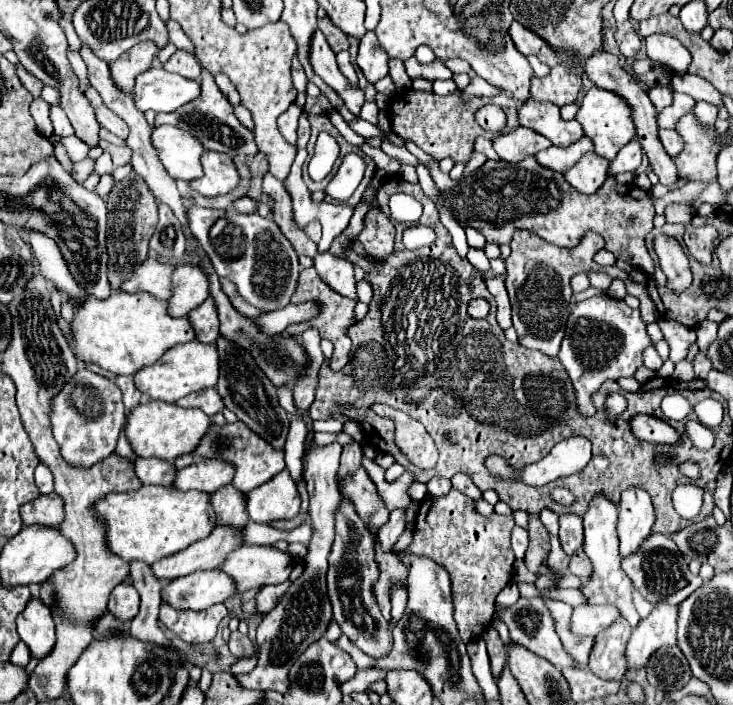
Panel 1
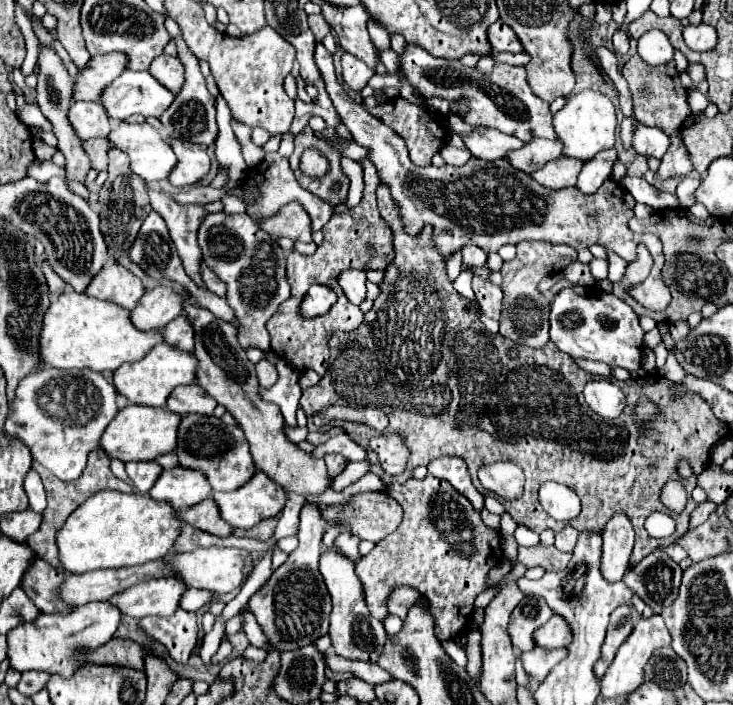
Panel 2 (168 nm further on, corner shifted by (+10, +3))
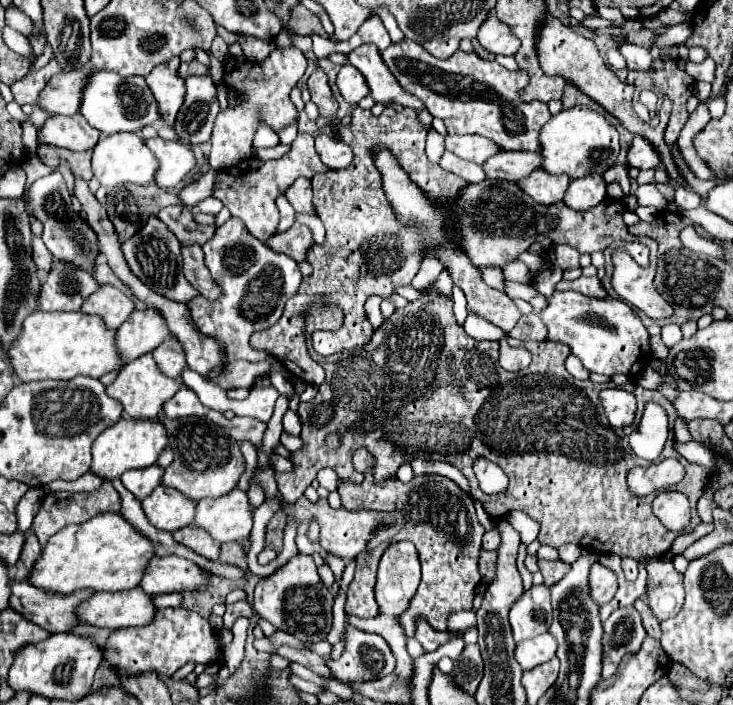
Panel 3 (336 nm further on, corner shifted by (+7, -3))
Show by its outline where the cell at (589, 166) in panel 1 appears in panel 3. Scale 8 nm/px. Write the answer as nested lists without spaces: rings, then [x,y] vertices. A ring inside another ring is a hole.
[[[535,170],[527,178],[515,182],[525,194],[529,194],[535,202],[541,204],[557,204],[563,200],[563,194],[569,186],[569,178],[563,176],[551,176],[545,170]]]

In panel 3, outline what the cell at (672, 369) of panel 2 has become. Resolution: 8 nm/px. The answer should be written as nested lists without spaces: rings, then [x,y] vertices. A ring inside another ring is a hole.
[[[668,324],[662,327],[661,339],[668,348],[672,348],[675,344],[677,344],[677,342],[682,339],[680,326],[676,324]]]

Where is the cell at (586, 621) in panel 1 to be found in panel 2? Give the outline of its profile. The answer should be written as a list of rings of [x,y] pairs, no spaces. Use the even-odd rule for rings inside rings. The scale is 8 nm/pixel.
[[[552,616],[544,626],[540,626],[534,634],[538,646],[544,648],[562,648],[570,644],[570,624],[562,620],[562,616]]]

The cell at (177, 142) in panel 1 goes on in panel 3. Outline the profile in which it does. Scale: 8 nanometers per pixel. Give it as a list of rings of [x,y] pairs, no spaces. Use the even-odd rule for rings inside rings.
[[[121,132],[113,136],[99,138],[99,142],[93,148],[93,176],[99,180],[103,188],[115,188],[119,184],[135,182],[135,184],[149,184],[155,178],[157,172],[157,158],[151,154],[151,150],[145,146],[143,138],[131,132]]]

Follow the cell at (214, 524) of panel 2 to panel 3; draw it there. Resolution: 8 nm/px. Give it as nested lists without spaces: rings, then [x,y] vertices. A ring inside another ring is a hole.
[[[185,526],[181,530],[177,530],[173,534],[173,540],[177,544],[183,544],[187,546],[189,550],[201,554],[203,558],[209,558],[209,560],[217,560],[219,556],[219,546],[213,542],[213,538],[209,538],[209,534],[201,528],[193,528],[193,526]]]

